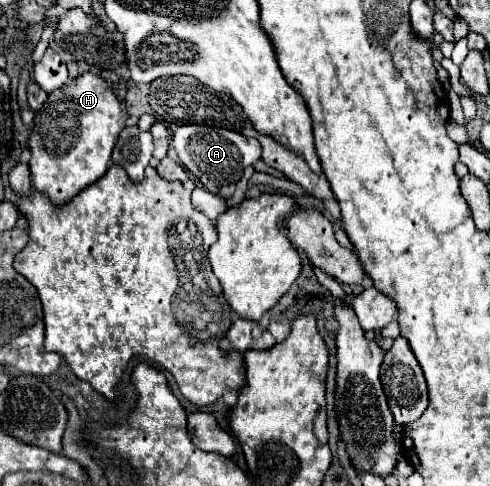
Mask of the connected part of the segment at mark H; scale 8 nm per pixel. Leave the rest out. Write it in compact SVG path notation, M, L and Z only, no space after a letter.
M83 73L77 81L49 95L45 107L35 115L35 131L29 139L33 189L55 205L65 205L77 197L109 169L111 151L123 127L125 117L119 99L95 73Z

